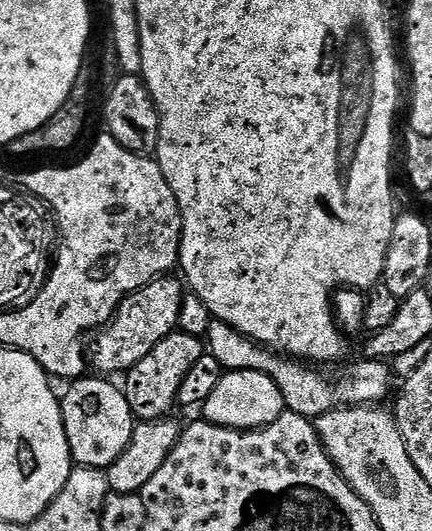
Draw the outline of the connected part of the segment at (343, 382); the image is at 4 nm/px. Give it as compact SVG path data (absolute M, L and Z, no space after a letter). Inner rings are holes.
M215 321L210 324L208 354L216 357L216 361L220 361L223 372L264 373L269 379L276 381L286 402L286 410L311 421L329 411L347 409L346 407L362 407L365 403L378 403L390 391L392 367L389 362L363 358L362 363L347 362L345 364L347 367L343 371L319 369L309 362L287 357L268 347L263 347L249 339L244 333L232 329L232 325L227 323Z

